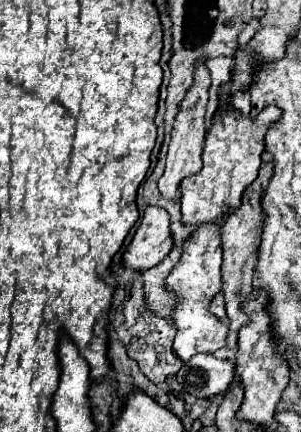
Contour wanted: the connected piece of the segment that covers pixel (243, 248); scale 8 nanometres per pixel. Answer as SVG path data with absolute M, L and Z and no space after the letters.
M263 157L263 165L259 171L259 177L247 187L243 195L241 207L223 221L221 227L221 249L223 249L223 265L221 265L221 277L223 277L223 295L225 295L225 311L229 317L229 333L227 333L227 347L231 351L237 351L237 333L245 323L249 323L249 315L243 311L243 301L249 299L251 287L253 287L253 267L255 267L255 247L259 245L259 227L263 223L263 211L259 203L259 195L263 191L263 185L271 179L271 163L269 157Z

